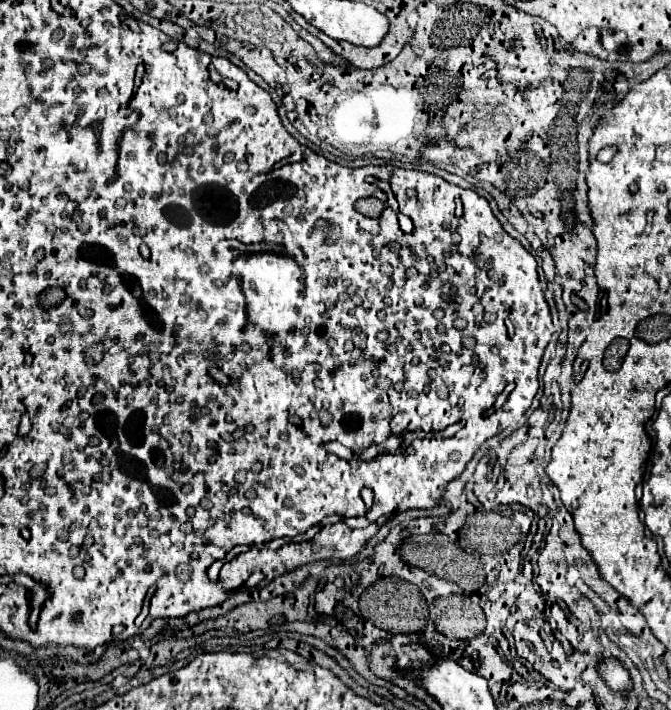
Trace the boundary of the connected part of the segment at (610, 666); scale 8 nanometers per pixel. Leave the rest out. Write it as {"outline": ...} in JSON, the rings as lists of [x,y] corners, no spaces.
{"outline":[[[601,657],[599,663],[599,673],[605,679],[605,683],[615,689],[615,691],[625,691],[631,687],[631,679],[629,679],[629,671],[617,661],[617,659],[605,659]]]}

